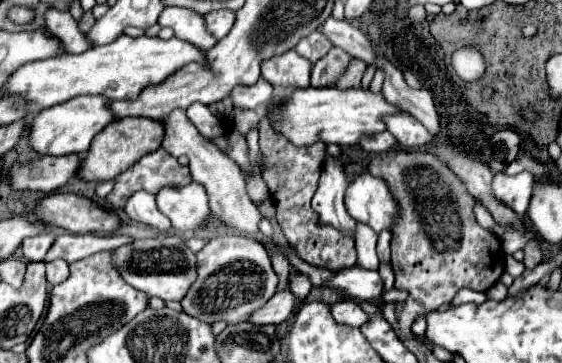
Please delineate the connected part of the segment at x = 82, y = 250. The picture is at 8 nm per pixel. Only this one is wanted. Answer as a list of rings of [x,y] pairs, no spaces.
[[[61,233],[57,235],[53,247],[45,255],[45,263],[55,259],[65,259],[67,263],[73,263],[77,259],[85,259],[97,251],[111,251],[117,245],[125,245],[131,237],[127,235],[73,235],[73,233]]]

